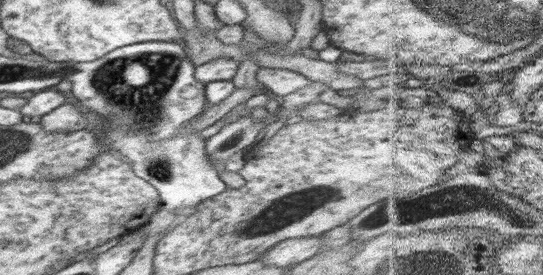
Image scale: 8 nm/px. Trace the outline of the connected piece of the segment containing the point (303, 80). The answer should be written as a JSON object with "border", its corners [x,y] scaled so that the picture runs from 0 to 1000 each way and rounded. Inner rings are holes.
{"border":[[[479,244],[471,265],[473,295],[484,302],[505,345],[532,345],[540,327],[562,324],[575,305],[558,269],[527,251]]]}

